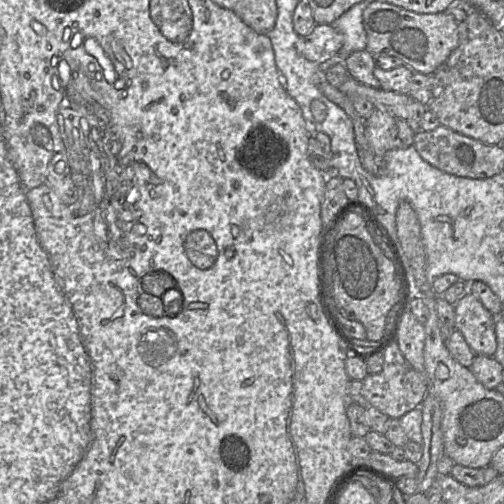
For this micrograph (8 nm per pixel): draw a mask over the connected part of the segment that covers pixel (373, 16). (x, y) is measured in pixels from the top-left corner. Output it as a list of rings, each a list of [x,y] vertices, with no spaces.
[[[385,1],[369,4],[363,12],[368,50],[377,56],[393,56],[402,60],[413,72],[431,75],[459,44],[458,22],[444,12],[419,14]]]

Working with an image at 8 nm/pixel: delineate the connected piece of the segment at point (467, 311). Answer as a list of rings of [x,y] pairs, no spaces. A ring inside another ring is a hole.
[[[467,292],[455,305],[455,328],[460,331],[475,355],[493,356],[497,349],[496,317],[471,292]]]

